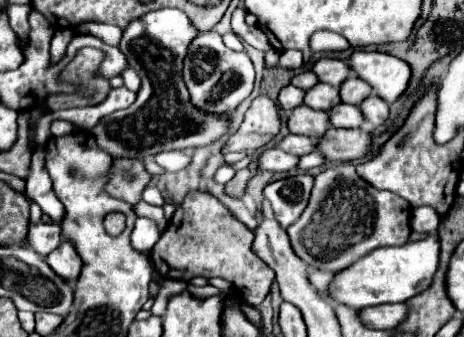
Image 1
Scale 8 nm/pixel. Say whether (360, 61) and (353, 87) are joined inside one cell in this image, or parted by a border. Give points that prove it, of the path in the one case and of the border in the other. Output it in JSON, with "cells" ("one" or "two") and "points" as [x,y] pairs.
{"cells":"two","points":[[351,73],[356,73],[362,80],[367,81],[367,83],[371,85],[373,93]]}

